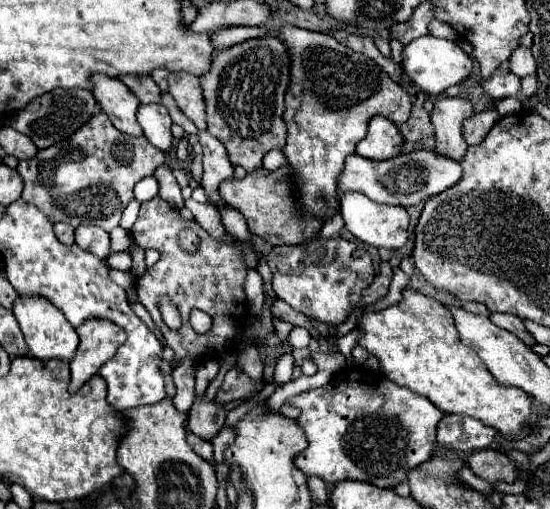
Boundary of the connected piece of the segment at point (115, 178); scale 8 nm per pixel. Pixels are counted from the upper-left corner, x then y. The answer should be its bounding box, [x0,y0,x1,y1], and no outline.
[16,111,164,231]

